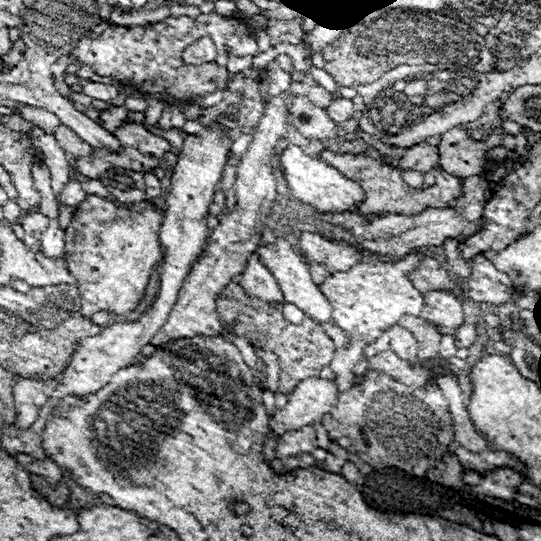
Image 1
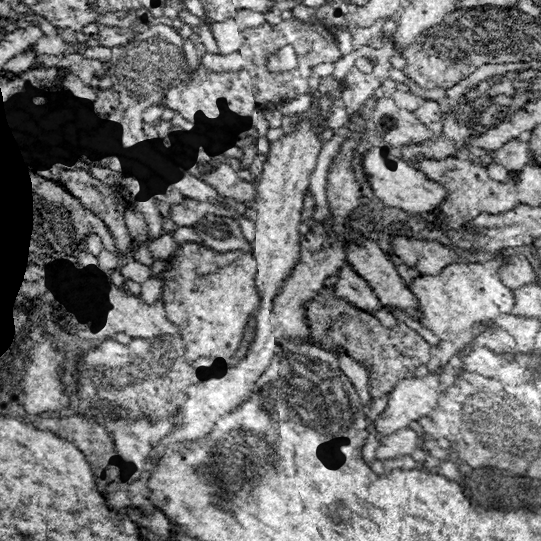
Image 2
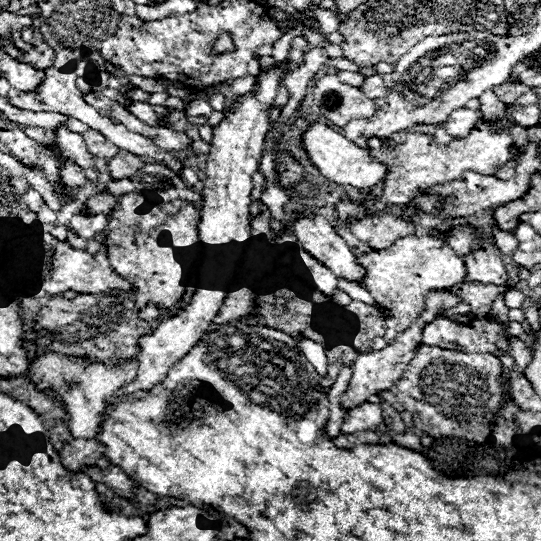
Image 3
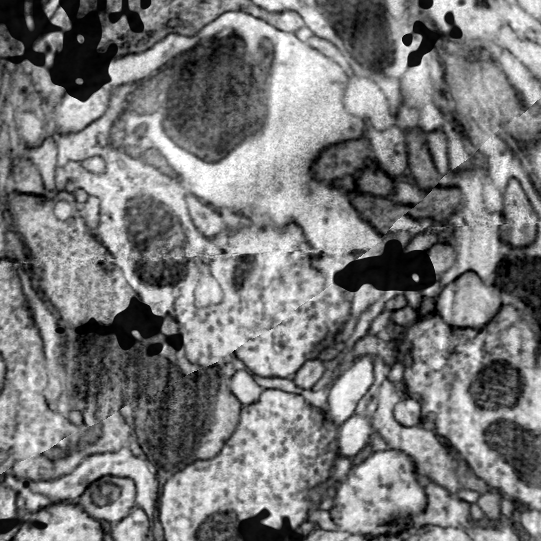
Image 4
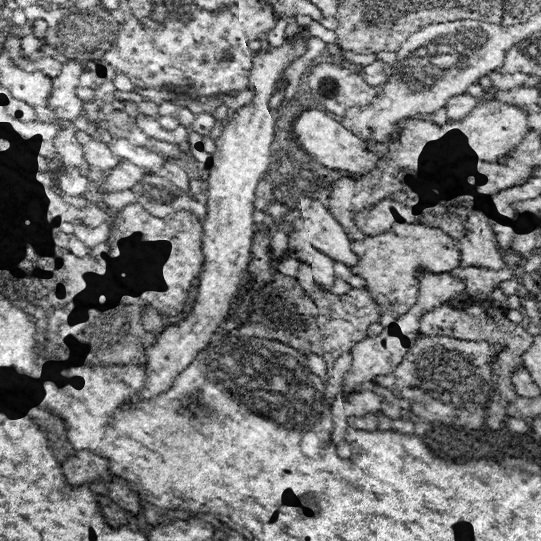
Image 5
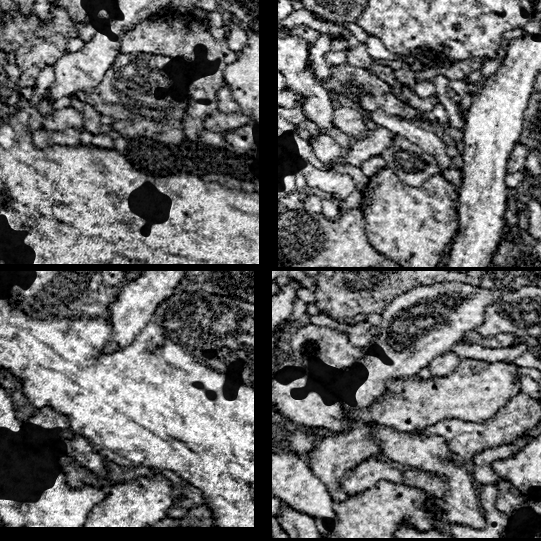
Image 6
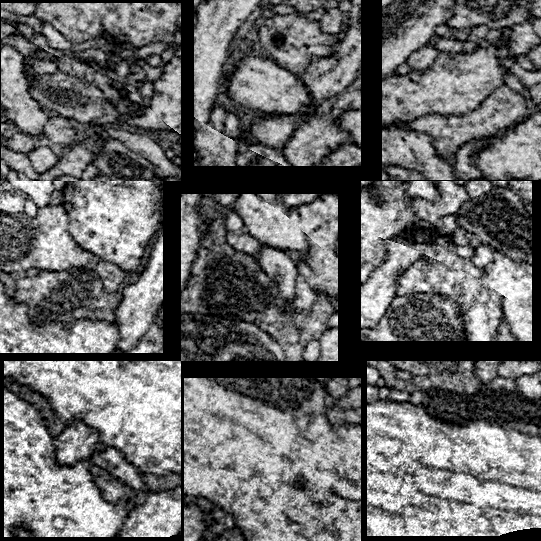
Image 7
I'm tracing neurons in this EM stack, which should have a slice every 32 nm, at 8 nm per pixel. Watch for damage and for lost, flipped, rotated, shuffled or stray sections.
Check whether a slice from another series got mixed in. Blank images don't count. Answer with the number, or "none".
4

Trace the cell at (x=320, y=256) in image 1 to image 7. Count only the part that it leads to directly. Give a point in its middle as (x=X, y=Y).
(x=341, y=161)

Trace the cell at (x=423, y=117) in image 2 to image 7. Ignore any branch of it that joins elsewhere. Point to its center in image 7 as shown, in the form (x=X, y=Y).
(x=332, y=22)

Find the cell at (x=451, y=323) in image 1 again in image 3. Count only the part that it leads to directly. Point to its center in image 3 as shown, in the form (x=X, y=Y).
(x=483, y=265)

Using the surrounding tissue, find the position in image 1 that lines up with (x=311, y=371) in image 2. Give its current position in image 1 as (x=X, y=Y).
(x=216, y=363)

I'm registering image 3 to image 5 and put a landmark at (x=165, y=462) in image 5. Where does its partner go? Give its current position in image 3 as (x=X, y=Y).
(x=162, y=450)

